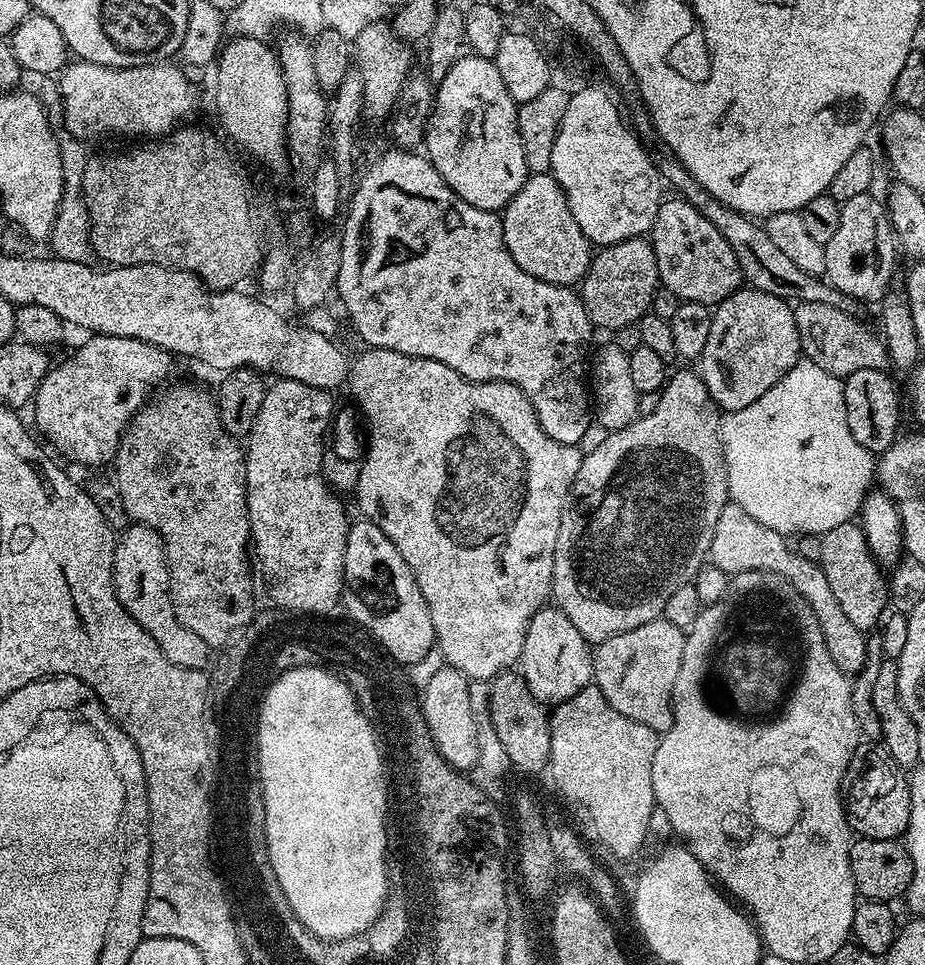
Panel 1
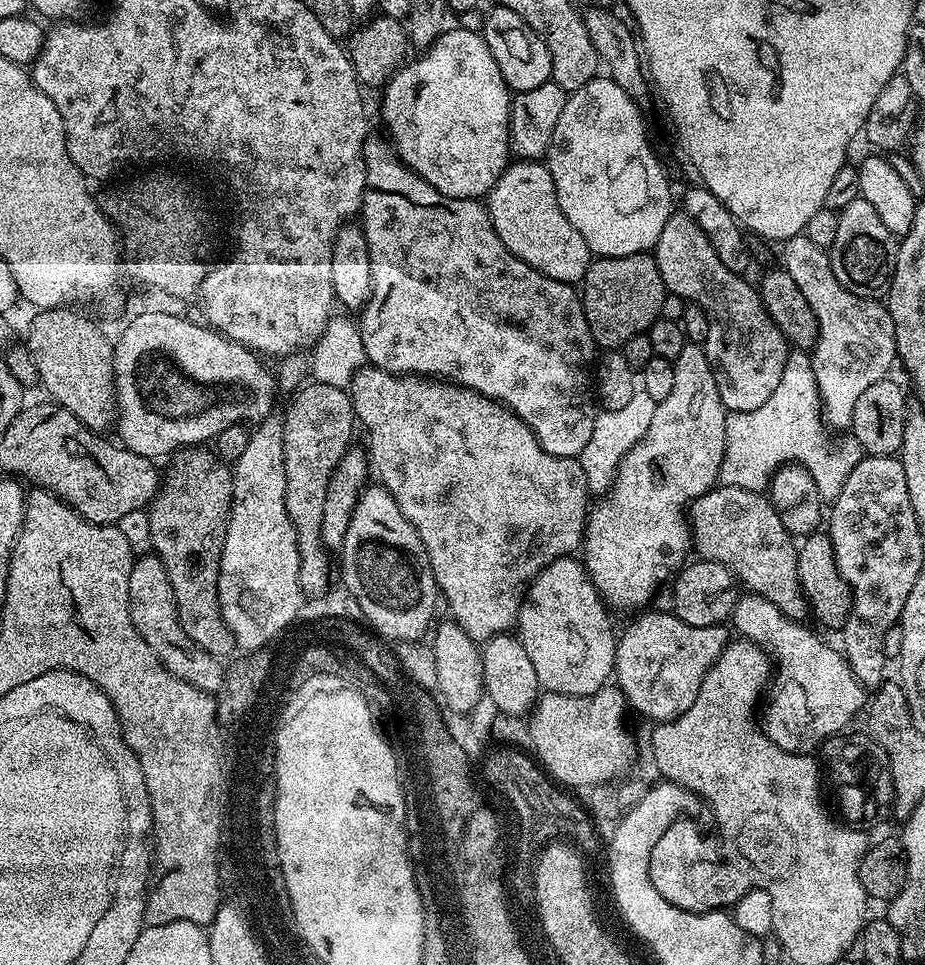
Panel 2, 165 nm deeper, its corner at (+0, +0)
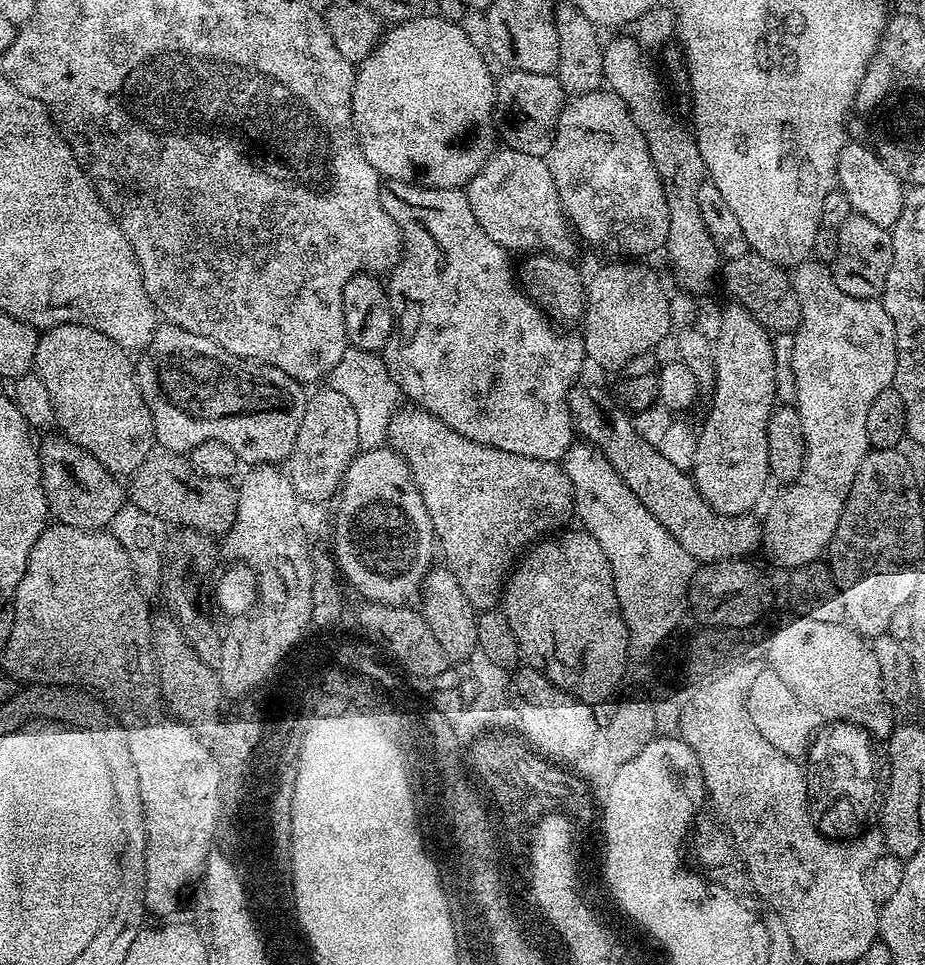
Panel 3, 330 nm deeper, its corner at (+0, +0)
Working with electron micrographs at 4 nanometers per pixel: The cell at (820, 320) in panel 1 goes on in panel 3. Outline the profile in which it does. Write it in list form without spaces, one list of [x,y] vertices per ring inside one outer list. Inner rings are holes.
[[[749,250],[742,258],[727,261],[722,268],[722,284],[728,287],[731,299],[740,304],[769,333],[795,333],[800,327],[800,303],[791,275],[781,265],[770,262]]]

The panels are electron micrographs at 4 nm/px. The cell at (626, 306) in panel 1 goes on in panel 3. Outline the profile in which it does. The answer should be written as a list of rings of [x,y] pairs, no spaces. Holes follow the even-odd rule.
[[[620,262],[624,264],[608,264],[596,272],[593,280],[586,284],[586,299],[582,325],[582,339],[584,341],[584,355],[587,359],[598,362],[609,370],[619,369],[630,358],[643,352],[652,352],[662,338],[666,338],[673,331],[668,305],[669,293],[664,293],[664,284],[648,268],[643,268],[640,262]]]

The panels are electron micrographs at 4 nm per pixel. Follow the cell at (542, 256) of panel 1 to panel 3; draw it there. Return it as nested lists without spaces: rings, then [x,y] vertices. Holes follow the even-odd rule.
[[[507,146],[501,149],[501,152],[500,149],[493,151],[476,177],[466,186],[470,210],[474,210],[478,226],[482,226],[482,230],[486,230],[486,234],[490,234],[490,238],[508,249],[509,253],[571,257],[577,241],[570,231],[564,207],[560,205],[547,159],[534,154],[522,154]]]

